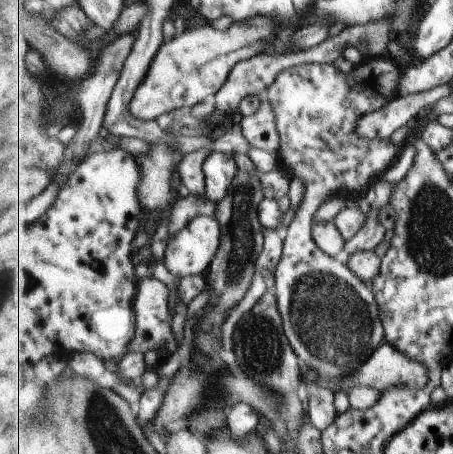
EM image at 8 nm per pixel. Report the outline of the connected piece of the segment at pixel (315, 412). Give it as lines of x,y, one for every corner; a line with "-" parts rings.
308,384
308,406
306,419
320,431
326,431
338,416
335,406
335,392
320,386
320,384

